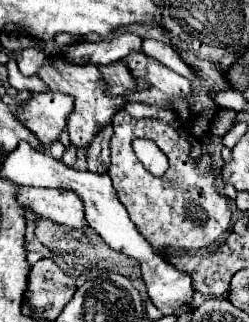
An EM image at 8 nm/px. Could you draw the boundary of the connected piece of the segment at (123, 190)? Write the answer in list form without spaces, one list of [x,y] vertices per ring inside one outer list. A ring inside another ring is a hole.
[[[120,110],[112,118],[114,136],[110,140],[110,178],[118,192],[120,202],[126,206],[130,220],[138,232],[152,244],[154,250],[200,250],[214,246],[232,228],[232,210],[228,198],[218,192],[216,176],[212,168],[212,156],[202,154],[200,160],[190,156],[190,142],[186,142],[170,124],[154,118],[132,118],[126,110]],[[148,138],[168,156],[170,168],[164,176],[152,176],[142,162],[138,162],[132,140]]]

